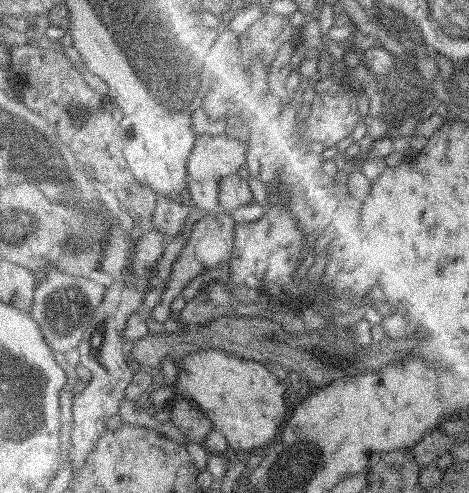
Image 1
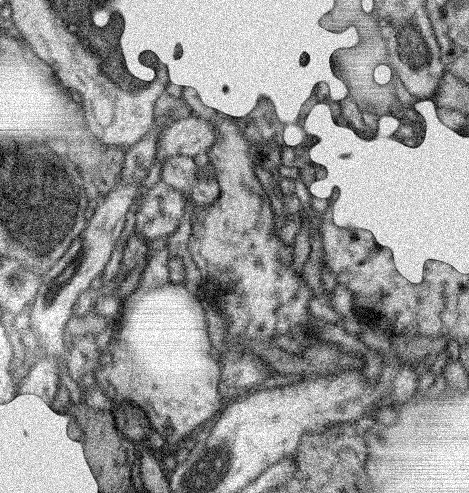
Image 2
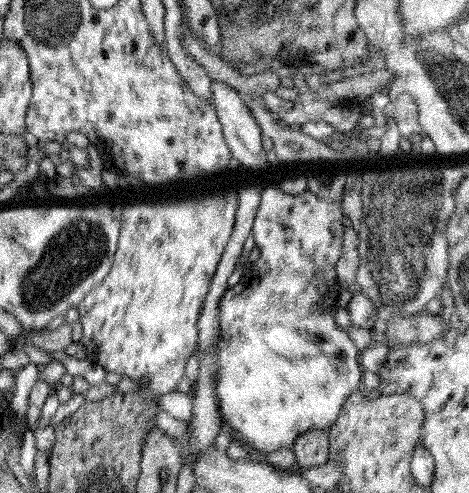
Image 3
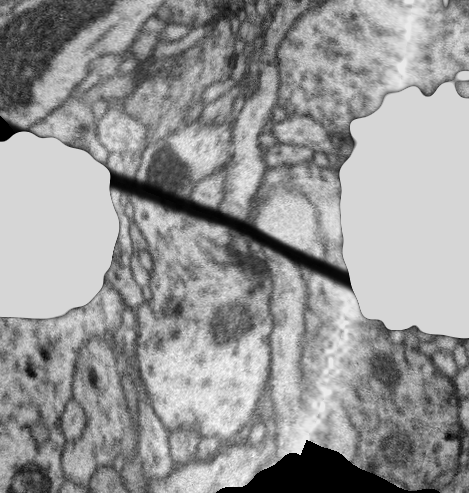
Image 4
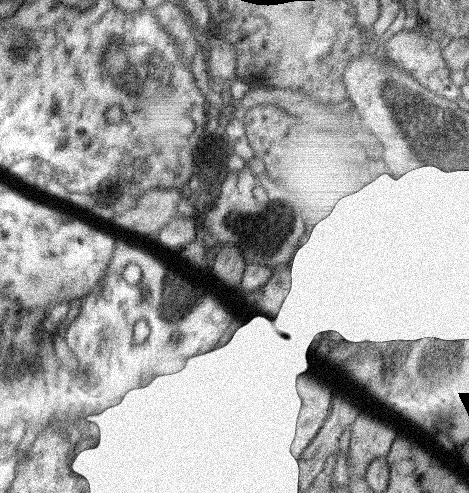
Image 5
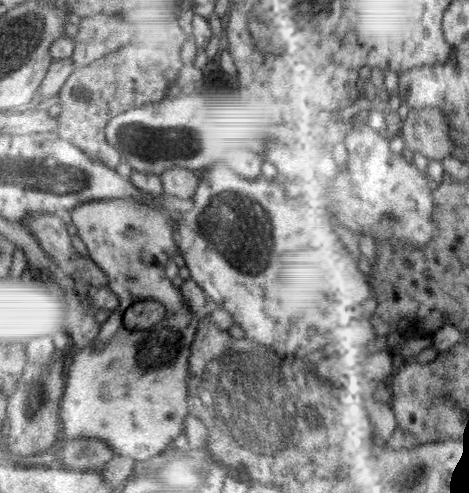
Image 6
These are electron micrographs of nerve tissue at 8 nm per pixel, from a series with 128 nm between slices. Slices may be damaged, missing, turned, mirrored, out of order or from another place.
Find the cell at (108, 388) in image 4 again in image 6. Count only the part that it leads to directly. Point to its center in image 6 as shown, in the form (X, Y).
(2, 364)

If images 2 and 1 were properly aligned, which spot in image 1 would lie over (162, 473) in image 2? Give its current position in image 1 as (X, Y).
(222, 484)

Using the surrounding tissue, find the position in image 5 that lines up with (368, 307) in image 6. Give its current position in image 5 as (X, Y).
(62, 350)

